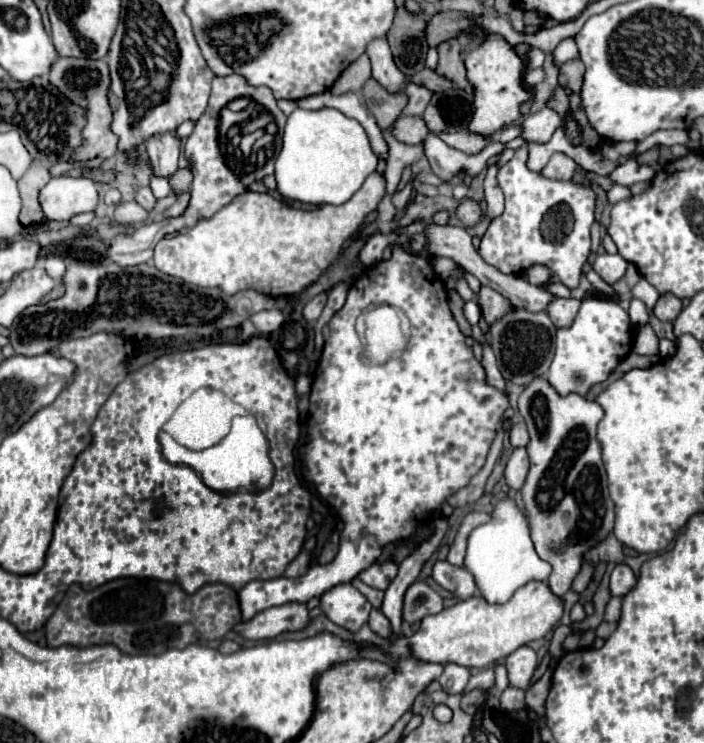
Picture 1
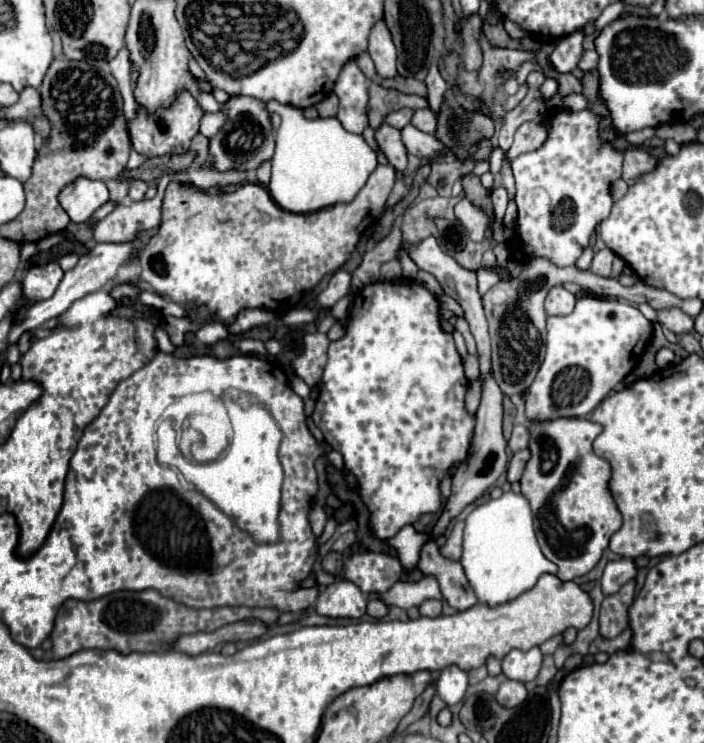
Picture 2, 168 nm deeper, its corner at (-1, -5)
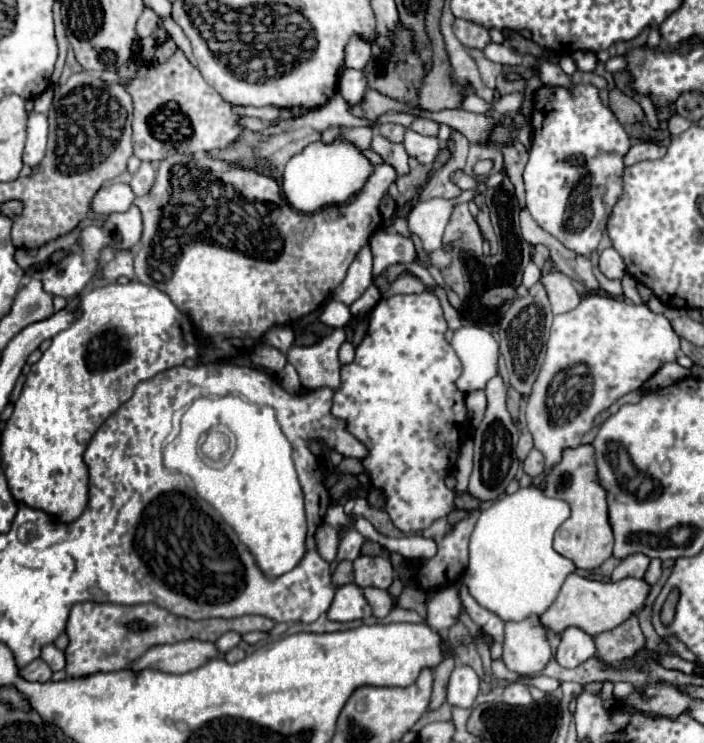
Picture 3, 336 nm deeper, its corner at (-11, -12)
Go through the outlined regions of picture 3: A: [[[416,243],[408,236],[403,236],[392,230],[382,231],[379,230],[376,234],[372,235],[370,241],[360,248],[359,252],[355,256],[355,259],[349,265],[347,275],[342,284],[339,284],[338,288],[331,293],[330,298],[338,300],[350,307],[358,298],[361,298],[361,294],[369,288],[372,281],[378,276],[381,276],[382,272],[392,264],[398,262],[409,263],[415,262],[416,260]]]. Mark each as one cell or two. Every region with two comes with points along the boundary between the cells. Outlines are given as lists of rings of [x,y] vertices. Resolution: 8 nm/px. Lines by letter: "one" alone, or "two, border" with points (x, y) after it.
A: two, border (370, 241), (369, 245), (372, 254), (370, 272), (374, 279)

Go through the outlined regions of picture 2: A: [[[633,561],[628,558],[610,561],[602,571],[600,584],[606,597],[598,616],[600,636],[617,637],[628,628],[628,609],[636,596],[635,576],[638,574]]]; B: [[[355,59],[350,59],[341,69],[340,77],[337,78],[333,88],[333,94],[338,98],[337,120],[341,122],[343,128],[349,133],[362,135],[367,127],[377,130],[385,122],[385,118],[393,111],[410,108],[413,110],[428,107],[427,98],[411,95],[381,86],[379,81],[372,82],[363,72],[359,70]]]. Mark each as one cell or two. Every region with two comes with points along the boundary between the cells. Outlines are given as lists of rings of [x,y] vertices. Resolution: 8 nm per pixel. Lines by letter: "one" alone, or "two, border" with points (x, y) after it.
A: two, border (634, 580), (629, 580), (617, 592), (606, 596)
B: two, border (371, 81), (367, 90), (366, 102), (366, 117), (370, 125)

